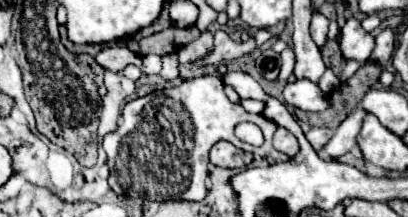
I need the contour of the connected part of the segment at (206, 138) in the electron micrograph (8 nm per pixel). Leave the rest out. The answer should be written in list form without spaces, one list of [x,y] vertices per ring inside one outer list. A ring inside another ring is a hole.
[[[218,75],[184,79],[176,87],[154,91],[124,105],[118,129],[108,133],[102,141],[110,167],[108,183],[118,195],[144,197],[150,201],[202,201],[208,195],[208,153],[214,143],[230,141],[238,149],[250,151],[266,161],[290,161],[288,155],[272,147],[274,131],[276,125],[264,115],[252,115],[242,105],[232,103],[224,93],[224,85]],[[240,121],[252,121],[262,129],[266,139],[262,147],[256,149],[236,139],[234,127]]]

